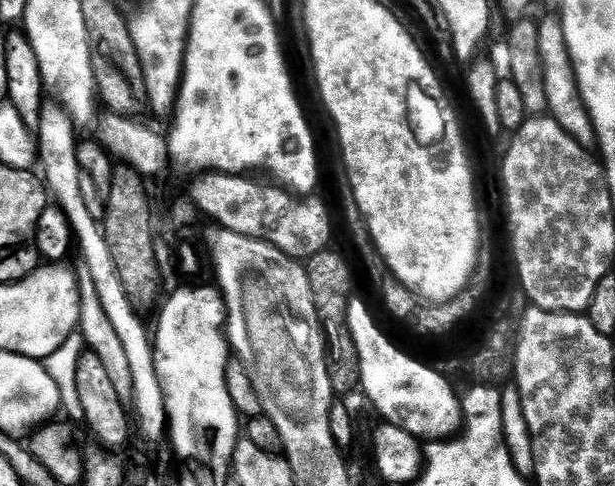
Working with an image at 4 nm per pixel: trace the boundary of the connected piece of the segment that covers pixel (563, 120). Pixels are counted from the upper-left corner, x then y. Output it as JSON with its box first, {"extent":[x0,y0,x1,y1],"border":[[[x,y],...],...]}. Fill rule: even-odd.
{"extent":[538,18,599,152],"border":[[[558,18],[547,19],[544,23],[540,22],[538,28],[539,48],[541,49],[543,76],[545,77],[545,93],[549,96],[550,118],[555,119],[557,125],[561,125],[561,129],[565,129],[565,133],[569,133],[569,137],[573,137],[573,141],[577,141],[577,145],[581,145],[587,151],[594,152],[599,145],[597,129],[593,125],[593,117],[589,113],[589,109],[581,97],[581,89],[579,88],[577,77],[575,76],[575,66],[571,60],[571,54],[569,53],[569,45],[565,39],[565,29],[563,28],[563,24]]]}

